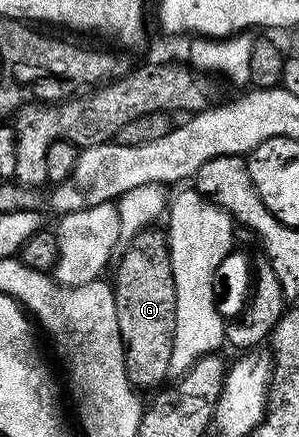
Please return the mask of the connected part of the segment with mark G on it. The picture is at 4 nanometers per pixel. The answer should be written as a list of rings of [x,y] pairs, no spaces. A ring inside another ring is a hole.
[[[148,227],[139,232],[124,249],[124,253],[118,263],[112,288],[116,299],[116,319],[120,328],[122,346],[125,347],[125,371],[130,385],[145,391],[159,388],[165,377],[169,376],[172,343],[175,341],[176,327],[176,293],[174,277],[168,264],[168,247],[165,243],[165,234],[154,231]]]

